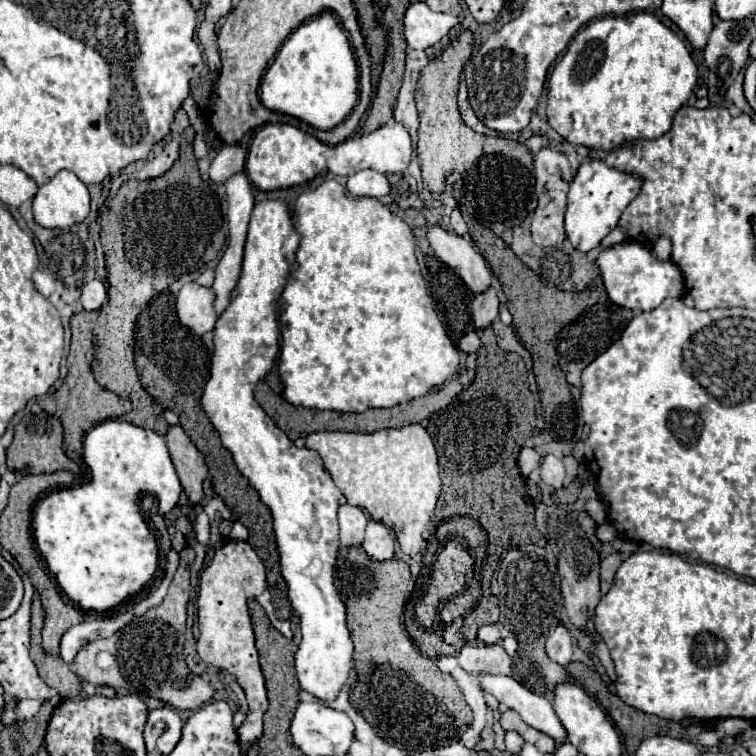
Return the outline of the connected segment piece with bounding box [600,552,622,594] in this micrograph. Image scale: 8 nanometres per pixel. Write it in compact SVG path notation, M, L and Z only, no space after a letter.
M614 552L614 554L610 554L608 558L604 558L604 560L602 560L602 564L600 564L602 594L606 594L606 592L610 590L612 582L614 582L614 574L616 574L616 570L618 570L618 566L620 566L620 564L622 564L622 558L620 558L620 554L618 554L618 552Z

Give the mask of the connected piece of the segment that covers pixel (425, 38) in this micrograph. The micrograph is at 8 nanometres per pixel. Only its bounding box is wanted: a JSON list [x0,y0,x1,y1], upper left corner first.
[404,2,458,50]

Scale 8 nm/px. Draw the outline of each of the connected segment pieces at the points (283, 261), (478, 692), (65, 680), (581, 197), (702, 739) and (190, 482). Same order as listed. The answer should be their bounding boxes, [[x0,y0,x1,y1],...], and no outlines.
[[202,198,354,702],[454,666,486,732],[30,594,80,698],[564,160,642,252],[696,730,720,748],[166,426,208,504]]

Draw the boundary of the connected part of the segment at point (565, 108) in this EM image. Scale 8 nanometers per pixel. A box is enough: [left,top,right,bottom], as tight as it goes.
[548,12,698,150]

